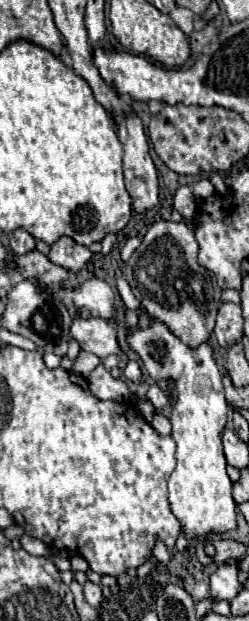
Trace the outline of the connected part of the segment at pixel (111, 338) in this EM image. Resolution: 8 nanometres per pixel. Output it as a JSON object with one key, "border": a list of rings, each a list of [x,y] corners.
{"border":[[[75,315],[71,325],[71,337],[79,341],[83,351],[89,351],[99,359],[105,359],[107,355],[121,355],[117,331],[105,319],[81,319]]]}

